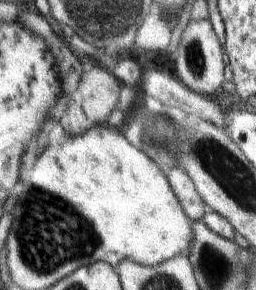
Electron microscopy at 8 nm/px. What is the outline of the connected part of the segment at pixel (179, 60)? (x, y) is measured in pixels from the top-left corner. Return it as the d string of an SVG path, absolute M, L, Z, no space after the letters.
M208 19L187 24L182 33L178 50L175 52L175 60L176 66L171 70L183 85L186 85L191 91L199 95L218 99L218 94L225 82L223 71L225 71L227 61L224 46L219 43Z

